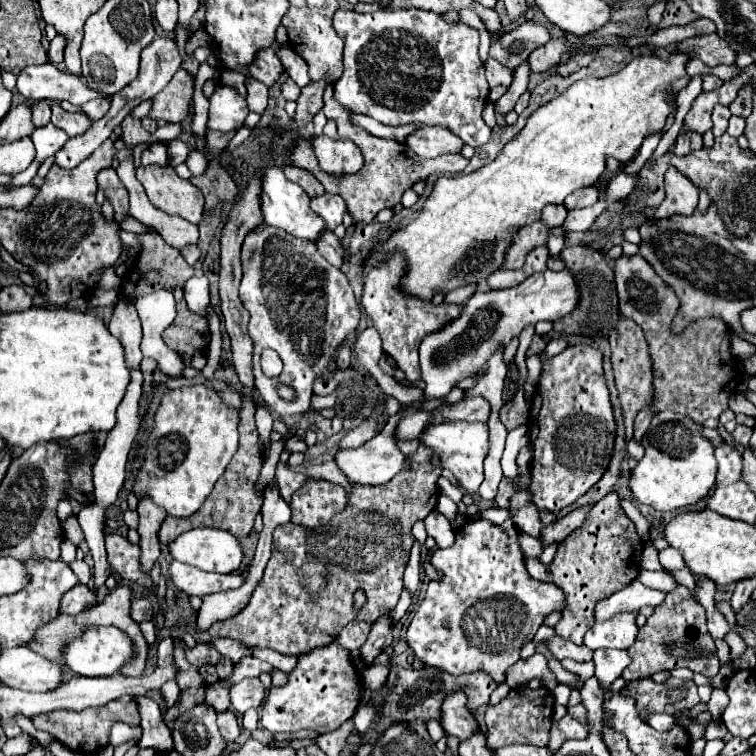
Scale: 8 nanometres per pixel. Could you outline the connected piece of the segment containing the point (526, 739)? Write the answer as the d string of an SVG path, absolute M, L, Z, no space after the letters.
M529 686L513 688L509 694L495 706L487 706L485 726L487 726L487 744L489 746L509 746L509 744L535 744L547 746L553 714L553 698L535 698L537 692Z

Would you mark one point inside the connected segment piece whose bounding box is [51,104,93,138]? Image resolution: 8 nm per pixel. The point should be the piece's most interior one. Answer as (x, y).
(74, 123)

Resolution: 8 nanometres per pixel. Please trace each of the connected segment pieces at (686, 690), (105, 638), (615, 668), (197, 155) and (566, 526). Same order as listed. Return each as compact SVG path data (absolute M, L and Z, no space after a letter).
M649 678L635 680L629 682L629 686L621 692L637 700L637 710L641 716L645 716L645 712L675 714L681 710L689 710L699 702L697 686L683 686L675 678L665 680L663 684L655 684Z
M91 626L85 628L83 634L63 648L63 658L69 670L73 670L77 676L109 676L113 672L119 672L119 668L133 656L133 644L127 634L119 632L119 628L113 626Z
M597 650L593 662L595 678L599 680L599 686L605 690L615 682L615 678L621 676L625 666L629 664L629 656L625 650Z
M191 150L185 164L189 166L189 170L191 170L193 176L201 176L205 172L205 168L207 168L207 158L199 150Z
M591 506L577 508L577 510L569 512L565 518L561 518L561 520L545 526L545 528L541 530L541 536L539 536L541 542L543 542L543 548L549 546L549 544L559 544L559 542L563 542L575 528L579 528L579 526L583 524L583 520L585 520L585 516L587 516L589 510L591 510Z

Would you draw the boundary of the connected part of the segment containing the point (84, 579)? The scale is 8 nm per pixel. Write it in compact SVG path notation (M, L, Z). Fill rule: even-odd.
M73 560L73 562L69 562L69 568L75 572L75 576L79 578L79 584L87 584L89 582L89 566L81 560Z

